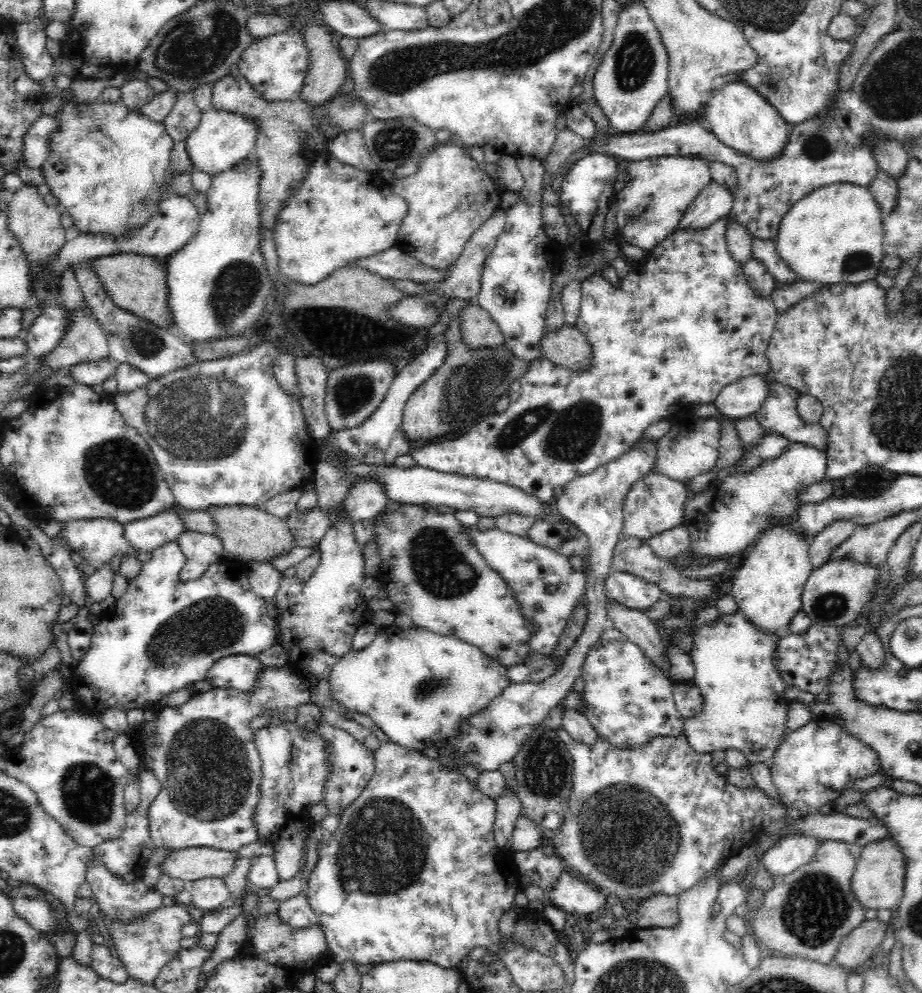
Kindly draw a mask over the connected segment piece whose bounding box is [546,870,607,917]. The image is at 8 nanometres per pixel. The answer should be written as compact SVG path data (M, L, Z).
M566 870L546 896L555 907L587 917L590 913L600 911L607 901L603 892L598 892L592 884L581 881Z

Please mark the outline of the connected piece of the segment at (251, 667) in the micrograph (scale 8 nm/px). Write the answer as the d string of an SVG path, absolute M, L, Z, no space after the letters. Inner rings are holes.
M228 655L216 660L204 680L214 688L234 688L251 692L256 687L263 665L253 656Z

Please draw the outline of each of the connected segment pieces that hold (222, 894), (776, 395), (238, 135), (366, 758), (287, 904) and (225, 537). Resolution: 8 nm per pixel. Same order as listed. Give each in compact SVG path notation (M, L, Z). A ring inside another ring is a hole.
M217 876L192 881L189 885L192 902L202 913L220 909L222 902L230 896L224 879Z
M769 374L764 375L768 375L768 377L772 379L772 384L769 386L771 389L768 392L768 396L761 404L761 407L755 412L760 426L765 432L768 432L768 434L780 434L780 436L785 436L785 438L792 443L812 445L812 447L816 447L820 451L826 453L828 439L824 427L819 422L802 423L802 421L800 421L800 416L796 413L797 398L800 395L799 392L795 388L790 388L788 385L780 384Z
M203 111L198 126L188 135L185 147L193 169L213 177L249 157L254 149L256 127L250 119L226 111Z
M326 722L319 725L317 732L329 744L329 762L331 763L331 768L328 772L328 784L326 784L321 801L330 808L330 812L347 809L375 774L372 751L358 742L348 732L334 728L334 726Z
M301 890L298 895L280 901L279 904L276 913L290 928L308 928L318 925L318 916L306 901L306 890Z
M247 505L216 506L205 509L213 516L216 524L217 534L215 535L224 548L227 560L236 561L240 565L248 565L250 562L269 561L274 556L288 554L296 545L291 530L288 529L285 519L271 516L258 507Z

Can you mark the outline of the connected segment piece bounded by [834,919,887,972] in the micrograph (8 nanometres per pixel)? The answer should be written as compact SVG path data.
M878 919L864 920L838 944L834 956L836 964L850 972L862 969L874 948L882 943L886 928L886 923L880 923Z

